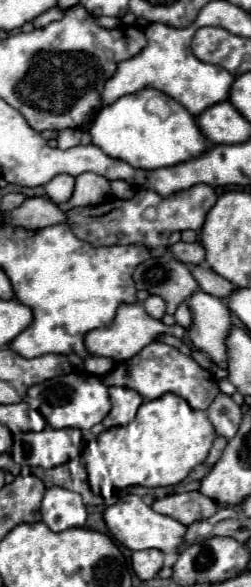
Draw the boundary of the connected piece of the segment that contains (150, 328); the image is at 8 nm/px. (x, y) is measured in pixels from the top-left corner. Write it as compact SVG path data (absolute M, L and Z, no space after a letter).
M121 305L117 309L117 315L113 319L113 323L109 327L101 327L101 329L93 329L85 335L85 347L91 355L95 357L111 357L113 361L121 363L121 361L127 361L131 359L133 355L137 355L145 345L149 345L151 341L157 339L157 335L173 335L173 337L179 337L183 339L185 337L185 329L181 325L163 325L161 321L149 317L145 313L145 309L141 305Z

